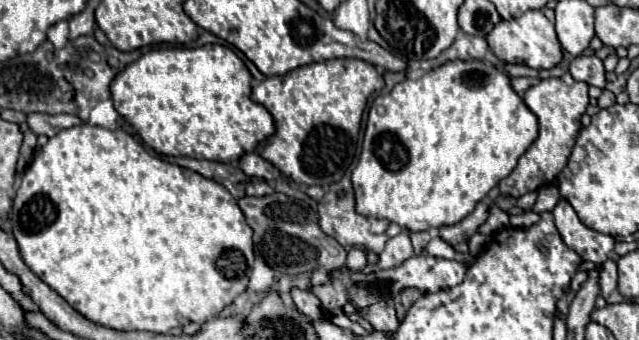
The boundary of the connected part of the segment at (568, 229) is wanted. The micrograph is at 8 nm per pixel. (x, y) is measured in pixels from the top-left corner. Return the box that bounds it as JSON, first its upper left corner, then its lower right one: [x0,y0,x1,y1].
[551,199,615,265]

